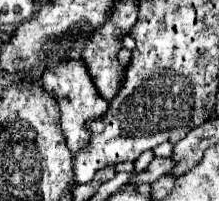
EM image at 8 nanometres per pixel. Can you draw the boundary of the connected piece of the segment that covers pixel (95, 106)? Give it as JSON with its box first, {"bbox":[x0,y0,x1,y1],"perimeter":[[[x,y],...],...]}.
{"bbox":[42,60,108,158],"perimeter":[[[80,60],[68,62],[64,66],[50,66],[48,70],[44,70],[42,86],[46,92],[52,94],[52,98],[56,100],[56,104],[60,108],[60,126],[62,126],[62,132],[66,138],[66,146],[70,148],[72,158],[76,158],[90,144],[92,132],[86,126],[88,120],[106,116],[108,102],[102,102],[102,98],[98,98],[96,88],[92,86],[92,78],[88,78],[88,74],[84,72],[84,62],[80,62]]]}

